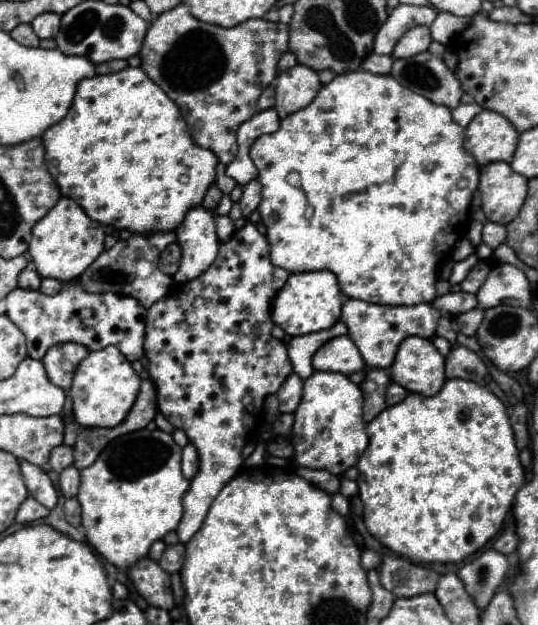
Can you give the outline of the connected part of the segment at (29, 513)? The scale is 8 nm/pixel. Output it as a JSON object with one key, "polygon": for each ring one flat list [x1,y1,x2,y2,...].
{"polygon":[[29,496,29,498,19,506,17,524,29,524,29,522,43,520,47,514,49,514,49,510,47,510,43,504,39,504,35,498]]}

